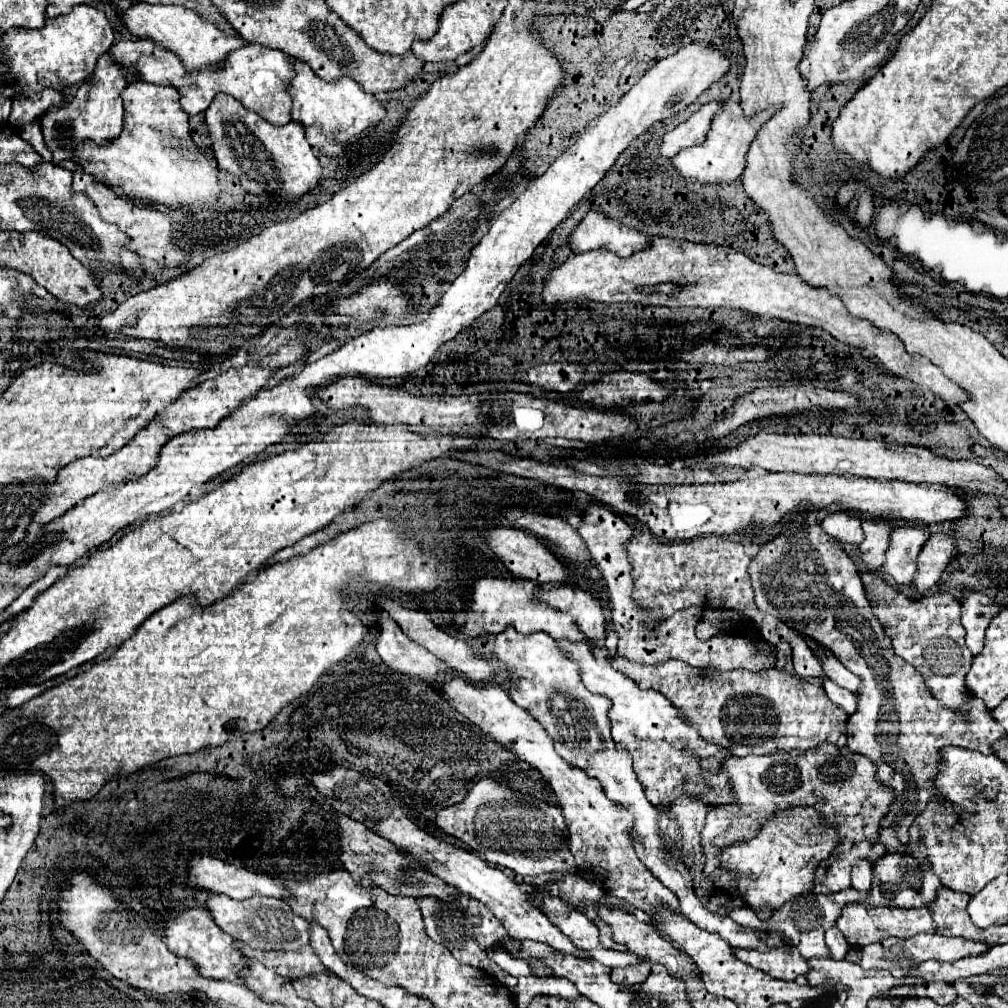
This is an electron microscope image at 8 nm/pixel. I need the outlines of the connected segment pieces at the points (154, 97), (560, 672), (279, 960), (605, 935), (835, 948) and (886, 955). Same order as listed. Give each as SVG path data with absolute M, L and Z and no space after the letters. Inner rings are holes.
M131 83L123 93L123 105L125 105L125 123L123 131L117 137L117 141L111 141L109 145L97 147L97 145L81 145L77 149L77 163L83 167L85 173L93 175L95 181L105 185L117 185L123 187L125 195L133 201L143 201L147 205L165 205L169 209L181 209L191 215L201 213L203 209L215 205L219 201L219 179L217 179L217 161L213 155L201 151L195 141L189 135L189 115L183 111L179 103L179 93L175 87L167 85L153 85L153 83Z
M507 627L501 631L495 639L495 655L507 663L507 669L515 673L515 681L509 687L511 699L519 705L525 707L549 733L549 737L555 743L555 751L571 765L577 769L583 769L589 777L595 777L605 795L619 803L621 809L633 815L633 847L639 855L639 859L651 869L651 873L665 885L669 887L675 897L681 903L681 913L693 921L697 927L719 933L731 949L759 949L759 951L769 951L769 945L759 939L753 931L745 931L741 925L737 925L733 919L711 913L709 909L703 907L703 903L697 899L693 889L689 889L689 871L678 861L673 861L671 855L667 853L667 841L661 837L657 823L657 809L647 801L643 793L643 785L637 781L633 767L631 767L631 755L625 749L619 749L617 743L611 737L611 721L607 717L611 701L603 695L591 693L583 681L581 681L581 669L579 663L569 657L557 641L547 635L545 631L537 631L531 635L521 635L513 627ZM555 697L563 697L569 709L575 709L575 723L561 723L565 717L563 713L553 713L555 707Z
M237 941L237 949L245 957L261 961L263 965L271 967L273 971L277 971L281 977L289 981L297 981L299 977L305 977L305 975L329 973L329 969L321 965L319 957L313 953L311 947L301 947L299 951L257 951Z
M597 919L597 921L595 921L595 925L597 925L597 927L599 927L599 931L601 931L601 943L603 943L605 947L611 947L611 949L621 951L621 945L613 941L613 929L609 929L609 925L607 925L605 921L601 921L601 919Z
M833 925L825 931L825 941L827 941L827 947L831 951L831 959L843 959L849 951L849 943L845 941L845 937L841 935L841 931Z
M921 933L921 935L911 937L911 939L887 937L883 941L867 945L867 947L859 947L857 951L861 953L859 965L863 969L873 969L873 967L875 969L887 969L887 971L891 971L893 977L903 979L909 973L909 969L913 969L919 963L925 963L929 959L939 961L939 963L951 963L951 961L959 961L961 957L967 957L967 955L985 953L985 949L987 949L987 945L981 945L975 941L965 941L961 937L941 937L939 933Z

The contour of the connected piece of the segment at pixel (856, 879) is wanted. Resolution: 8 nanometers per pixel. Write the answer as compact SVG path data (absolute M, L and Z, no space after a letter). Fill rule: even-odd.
M859 861L853 867L853 871L851 871L851 881L853 881L853 889L857 889L857 891L869 891L871 883L873 883L871 865L867 861Z

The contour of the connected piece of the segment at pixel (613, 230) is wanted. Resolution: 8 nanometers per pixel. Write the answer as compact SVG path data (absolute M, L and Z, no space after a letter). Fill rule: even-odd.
M591 209L585 213L579 225L575 225L567 239L567 247L573 253L605 247L621 257L629 257L641 249L647 249L651 239L651 235L625 225L621 219L611 217L607 211Z

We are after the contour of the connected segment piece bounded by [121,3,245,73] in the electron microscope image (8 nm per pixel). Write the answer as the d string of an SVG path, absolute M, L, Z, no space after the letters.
M139 3L129 9L129 13L121 15L127 29L137 35L139 39L149 39L155 45L175 53L181 63L185 65L187 73L195 69L217 69L223 65L227 55L235 49L241 49L245 41L237 31L227 33L221 31L213 21L207 21L203 15L199 15L193 9L185 9L181 5L151 5L151 3Z

